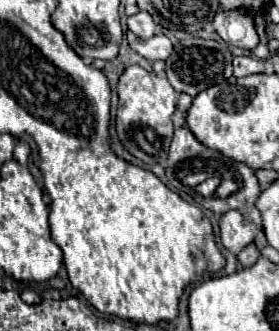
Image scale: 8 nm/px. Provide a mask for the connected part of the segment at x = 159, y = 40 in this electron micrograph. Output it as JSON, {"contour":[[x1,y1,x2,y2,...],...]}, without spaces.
{"contour":[[128,31,128,45,148,61,168,59,172,53,172,41,166,35,154,35,152,39,138,39,134,33]]}

